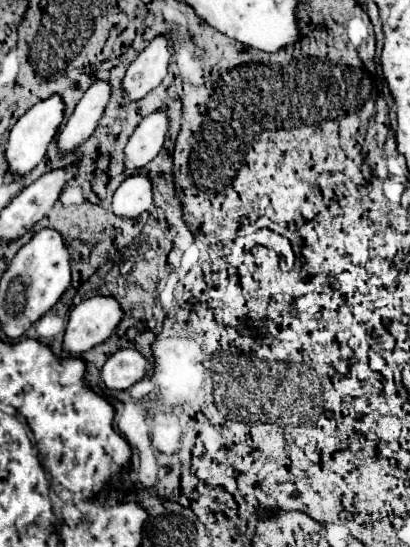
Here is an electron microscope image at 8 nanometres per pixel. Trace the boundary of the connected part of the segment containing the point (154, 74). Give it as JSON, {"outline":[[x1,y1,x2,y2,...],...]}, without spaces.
{"outline":[[157,36,127,68,127,74,121,82,123,94,131,102,139,102,143,96,147,96,167,76,169,58,169,42,163,36]]}

